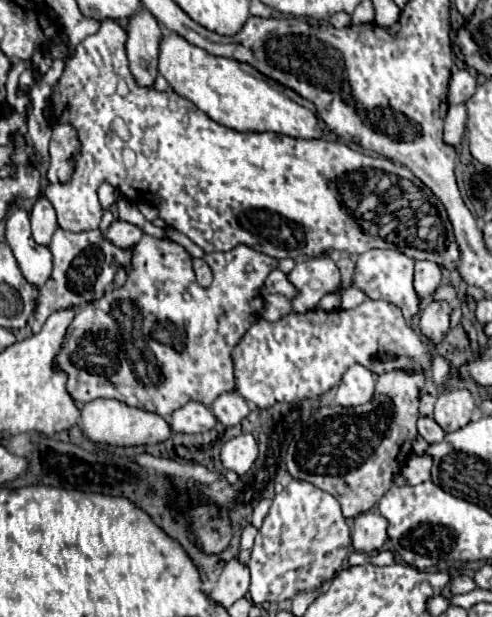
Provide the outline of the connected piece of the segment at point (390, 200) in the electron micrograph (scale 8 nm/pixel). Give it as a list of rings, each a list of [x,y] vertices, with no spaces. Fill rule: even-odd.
[[[105,19],[97,33],[77,45],[75,57],[65,59],[65,71],[55,85],[51,117],[55,123],[73,123],[81,141],[73,179],[67,185],[49,183],[43,191],[55,207],[59,227],[69,231],[97,229],[104,211],[97,191],[103,181],[109,181],[129,201],[155,205],[167,225],[187,235],[205,253],[229,251],[245,243],[275,259],[297,259],[299,255],[319,257],[331,251],[361,255],[381,247],[399,249],[415,259],[435,261],[449,271],[457,269],[459,249],[447,211],[407,167],[385,157],[363,155],[343,143],[325,139],[305,141],[277,133],[239,133],[219,125],[173,89],[167,93],[141,89],[127,67],[125,43],[127,31],[115,21]],[[125,147],[135,153],[135,165],[131,167],[123,161]]]

